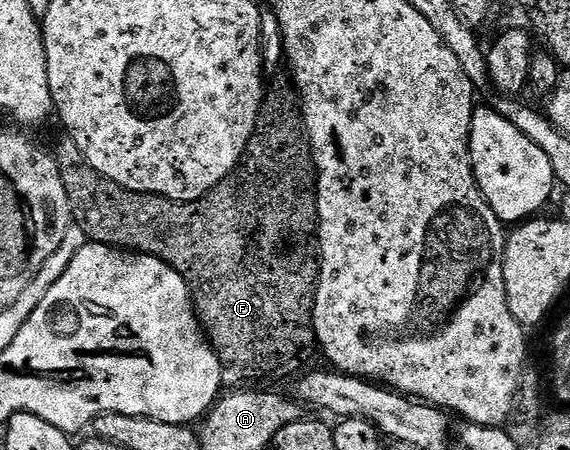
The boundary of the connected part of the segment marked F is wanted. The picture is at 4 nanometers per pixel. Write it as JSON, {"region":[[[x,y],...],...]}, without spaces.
{"region":[[[273,79],[267,85],[256,119],[256,131],[235,173],[197,200],[168,200],[153,192],[131,192],[83,163],[75,140],[65,138],[54,147],[73,221],[79,224],[91,243],[153,256],[184,276],[200,326],[220,360],[220,383],[228,390],[260,386],[263,380],[295,377],[308,351],[316,344],[316,332],[312,329],[316,286],[320,282],[316,164],[312,161],[312,148],[304,129],[300,94],[291,79],[280,79]]]}

